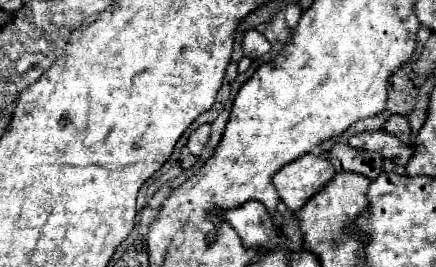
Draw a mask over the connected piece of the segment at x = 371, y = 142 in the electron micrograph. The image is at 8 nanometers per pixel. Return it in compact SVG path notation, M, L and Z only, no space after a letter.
M374 130L374 132L360 132L354 134L348 140L350 146L354 148L362 148L362 150L372 150L372 152L380 152L382 158L392 160L398 166L406 166L408 160L412 158L412 150L400 142L396 136L384 132L384 130Z

